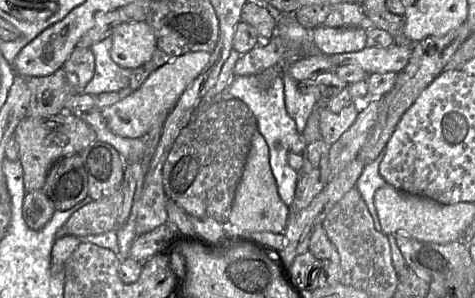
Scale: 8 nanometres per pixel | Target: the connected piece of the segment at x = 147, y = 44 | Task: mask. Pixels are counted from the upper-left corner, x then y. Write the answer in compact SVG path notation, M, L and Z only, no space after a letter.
M146 22L121 23L111 39L111 58L125 69L141 67L151 60L156 50L156 37Z

